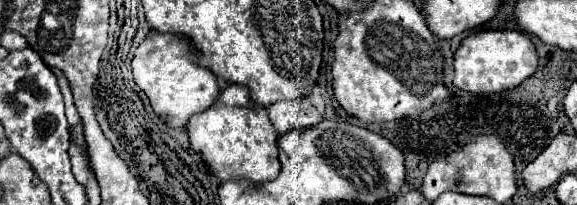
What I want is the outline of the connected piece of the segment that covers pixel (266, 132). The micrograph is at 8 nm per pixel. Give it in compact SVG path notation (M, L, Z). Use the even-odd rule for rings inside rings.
M228 84L220 90L216 102L190 118L186 124L190 134L190 146L194 152L202 154L208 168L220 180L242 180L248 178L256 184L274 180L280 172L278 160L278 132L268 118L268 110L258 106L250 98L250 90L240 84Z

